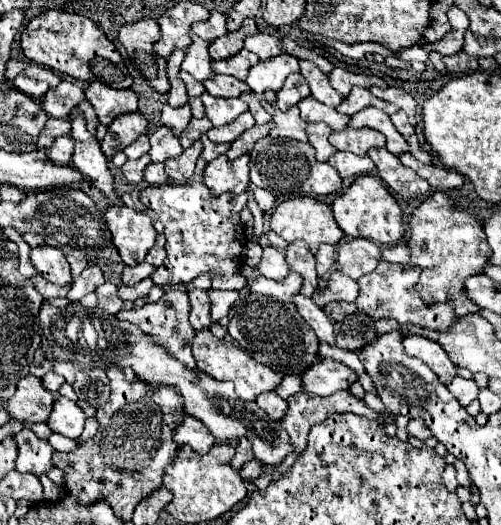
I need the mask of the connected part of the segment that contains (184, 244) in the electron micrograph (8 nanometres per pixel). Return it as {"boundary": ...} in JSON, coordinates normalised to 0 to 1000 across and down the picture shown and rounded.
{"boundary":[[[379,345],[367,352],[295,352],[279,368],[279,383],[299,394],[303,402],[315,406],[315,417],[327,429],[327,448],[331,448],[331,493],[311,516],[299,524],[299,531],[319,543],[319,547],[339,547],[355,539],[379,539],[387,528],[399,520],[427,520],[427,524],[463,524],[475,516],[483,501],[483,474],[491,467],[491,444],[487,429],[479,421],[479,402],[491,394],[491,368],[467,371],[467,368],[443,368],[443,371],[423,371],[411,364],[411,352],[399,345]]]}

